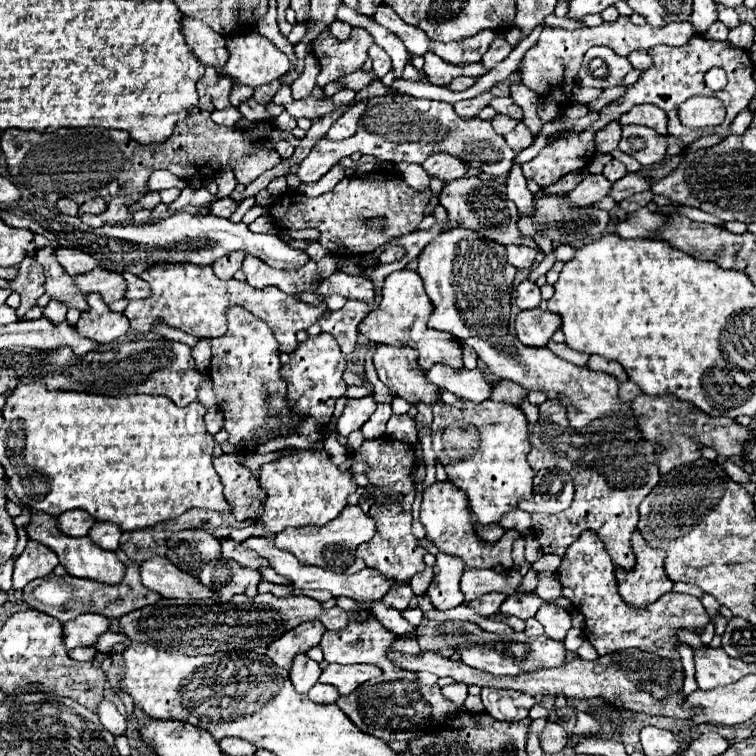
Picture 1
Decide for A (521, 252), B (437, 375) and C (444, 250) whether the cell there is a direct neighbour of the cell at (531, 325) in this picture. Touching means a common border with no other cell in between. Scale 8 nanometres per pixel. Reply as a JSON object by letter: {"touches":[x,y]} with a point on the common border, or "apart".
{"A":"apart","B":"apart","C":{"touches":[527,345]}}

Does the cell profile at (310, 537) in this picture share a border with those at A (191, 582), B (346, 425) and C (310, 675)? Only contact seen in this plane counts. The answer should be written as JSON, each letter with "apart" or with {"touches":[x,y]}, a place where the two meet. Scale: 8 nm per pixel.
{"A":"apart","B":"apart","C":"apart"}

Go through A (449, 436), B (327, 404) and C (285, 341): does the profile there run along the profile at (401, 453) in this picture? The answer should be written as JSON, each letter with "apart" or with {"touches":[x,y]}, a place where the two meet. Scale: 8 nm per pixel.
{"A":"apart","B":"apart","C":"apart"}

